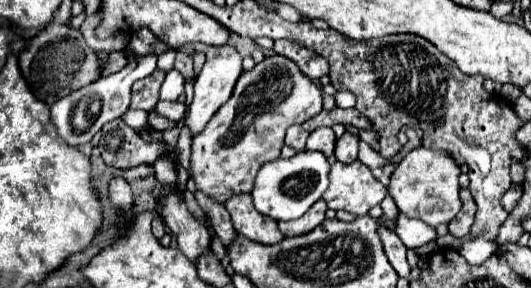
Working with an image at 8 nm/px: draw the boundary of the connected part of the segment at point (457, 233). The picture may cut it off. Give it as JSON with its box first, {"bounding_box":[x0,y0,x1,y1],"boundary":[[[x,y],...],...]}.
{"bounding_box":[448,189,476,237],"boundary":[[[460,189],[460,199],[462,199],[462,209],[448,225],[448,231],[454,237],[466,237],[468,235],[468,231],[474,223],[474,213],[476,213],[476,203],[474,203],[468,189]]]}

